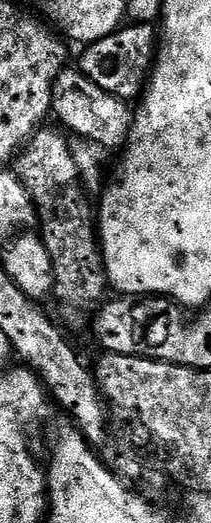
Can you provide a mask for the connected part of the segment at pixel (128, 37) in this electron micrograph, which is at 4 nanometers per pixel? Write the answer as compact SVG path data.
M134 22L129 26L131 28L126 28L127 26L119 27L118 31L111 34L111 36L106 36L103 40L96 41L95 44L85 45L81 49L82 57L76 61L76 67L79 72L83 72L92 82L96 82L96 86L100 86L100 90L108 90L108 94L112 94L116 98L134 102L143 95L150 69L154 62L156 55L156 28L150 22Z

